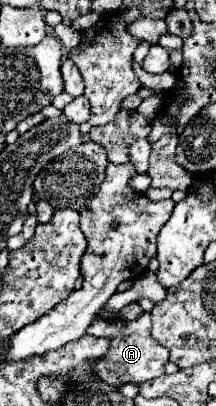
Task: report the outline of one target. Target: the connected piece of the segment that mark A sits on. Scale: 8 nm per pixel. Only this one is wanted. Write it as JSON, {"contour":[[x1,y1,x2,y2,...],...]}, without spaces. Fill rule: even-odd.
{"contour":[[144,312,134,322,128,322,122,318,118,318,118,320,94,320,88,326,86,334,106,336,112,340,108,354,96,362,96,374,100,378,104,378,104,382,108,382,112,386,122,386,128,382,142,384,146,380,152,380,152,378,158,378,164,374,164,364,168,362,170,352,168,352,168,348,164,348,156,340,152,340,150,324,152,324,150,314]]}

